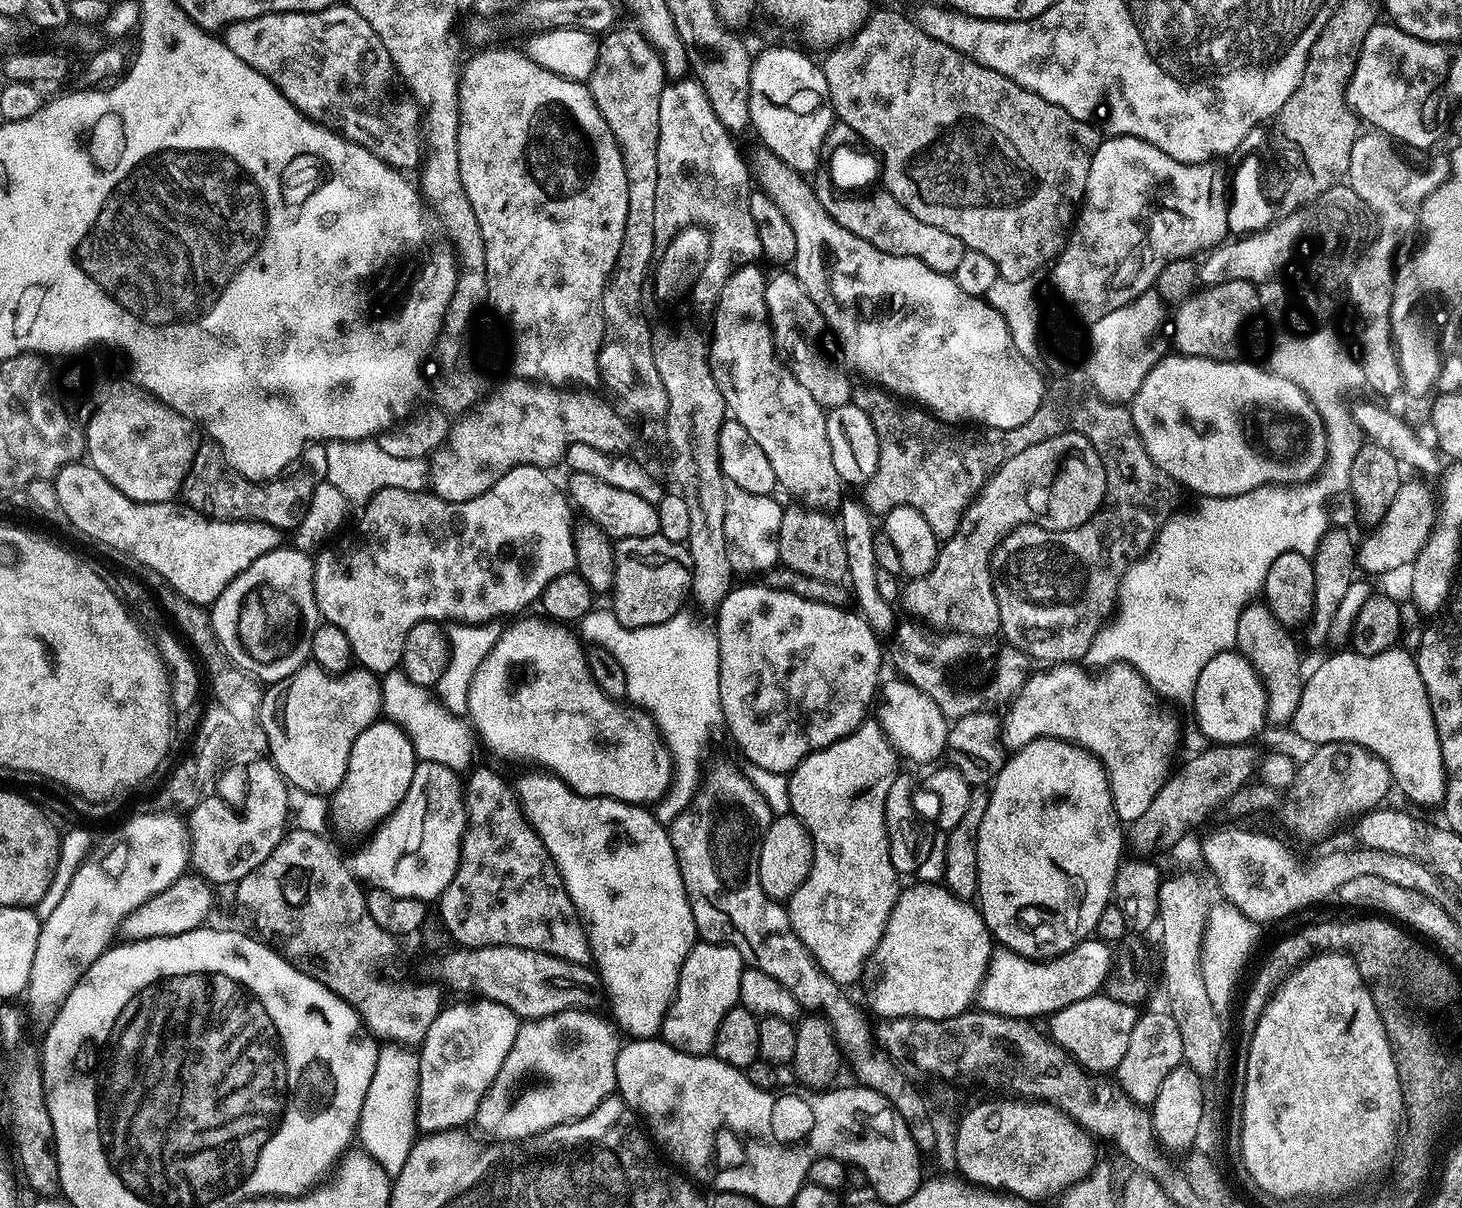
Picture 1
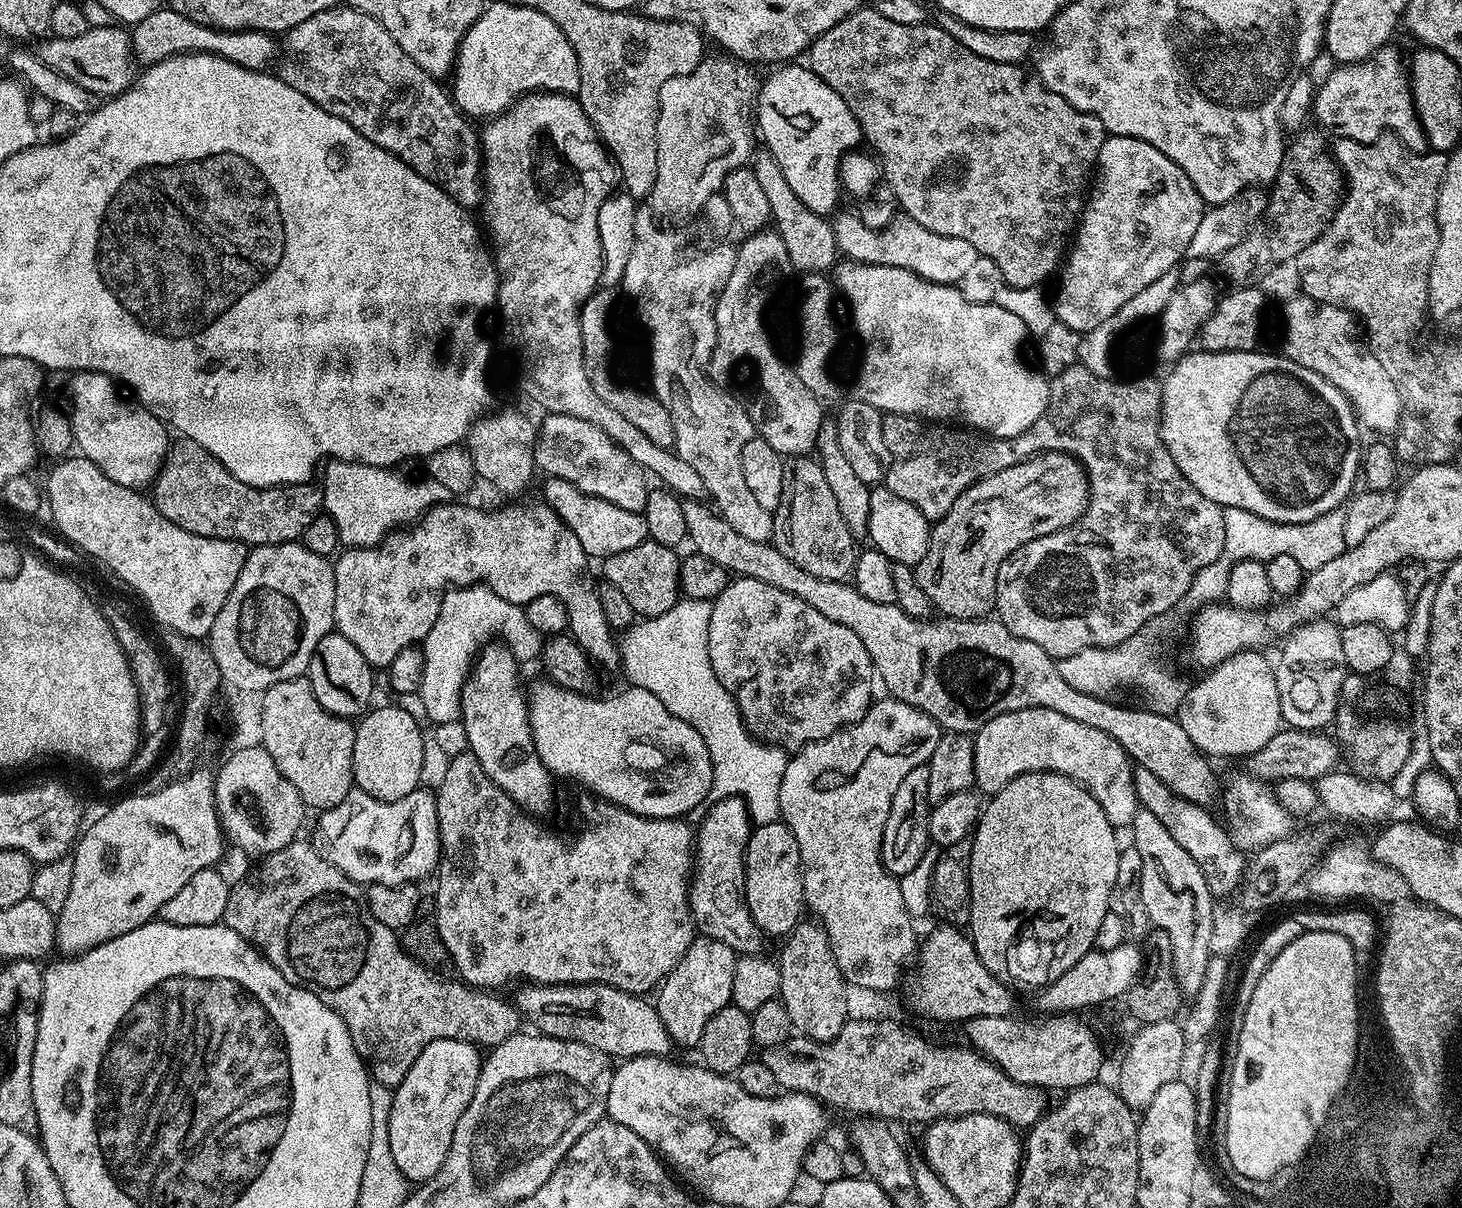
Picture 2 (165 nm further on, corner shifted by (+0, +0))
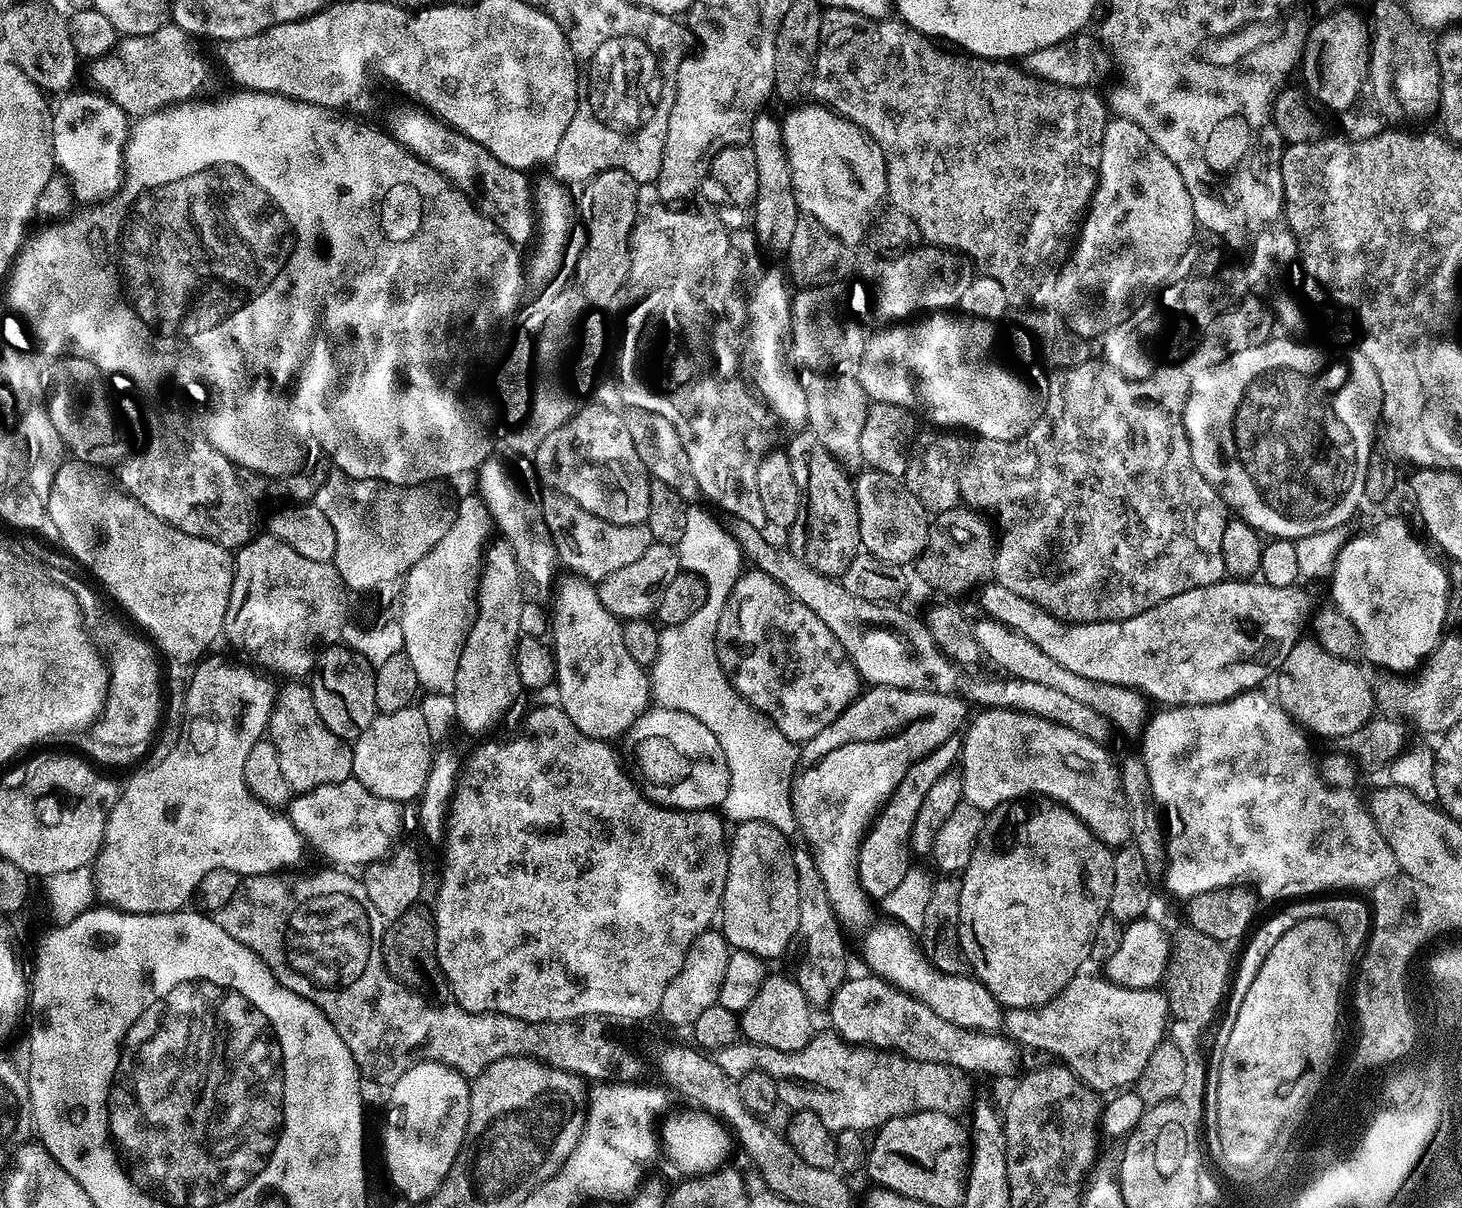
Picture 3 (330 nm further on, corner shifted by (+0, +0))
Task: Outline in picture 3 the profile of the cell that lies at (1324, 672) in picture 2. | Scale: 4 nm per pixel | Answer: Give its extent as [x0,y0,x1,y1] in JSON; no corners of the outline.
[1275,639,1373,738]

